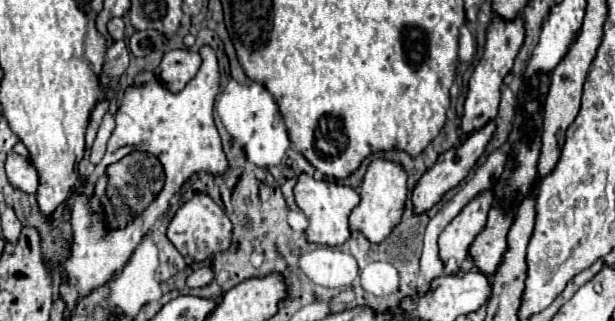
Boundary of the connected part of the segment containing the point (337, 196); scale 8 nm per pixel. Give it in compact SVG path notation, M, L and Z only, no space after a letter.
M303 173L295 185L295 201L297 201L299 209L305 213L305 217L309 219L309 227L305 231L309 243L339 247L349 239L347 219L349 219L349 213L353 211L353 207L359 203L359 193L355 189L339 185L331 179L323 181L323 179L309 177Z

